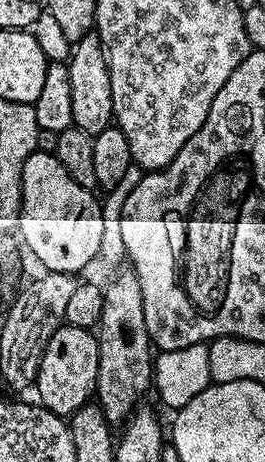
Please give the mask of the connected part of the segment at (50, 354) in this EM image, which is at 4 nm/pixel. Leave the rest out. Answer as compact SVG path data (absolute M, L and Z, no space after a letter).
M62 324L50 336L40 356L34 390L40 393L39 405L61 416L71 416L78 408L89 405L96 392L100 340L92 330Z

